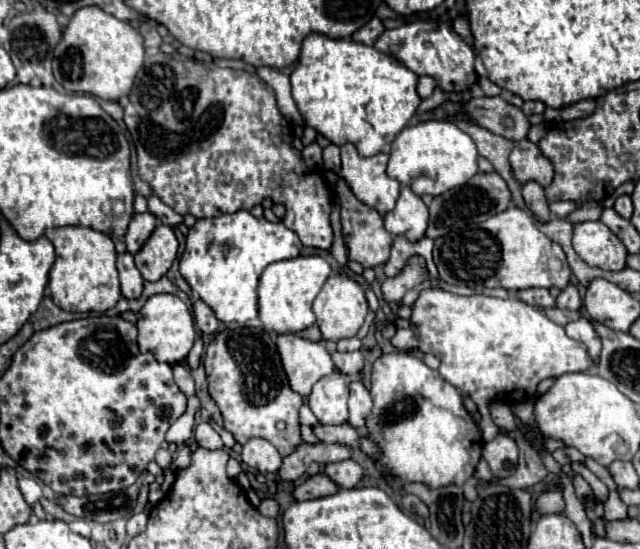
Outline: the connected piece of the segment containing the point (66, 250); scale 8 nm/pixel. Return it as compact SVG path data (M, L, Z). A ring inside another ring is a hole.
M82 226L52 228L44 234L56 248L48 290L56 306L66 312L106 312L122 298L116 270L116 246L108 234Z

